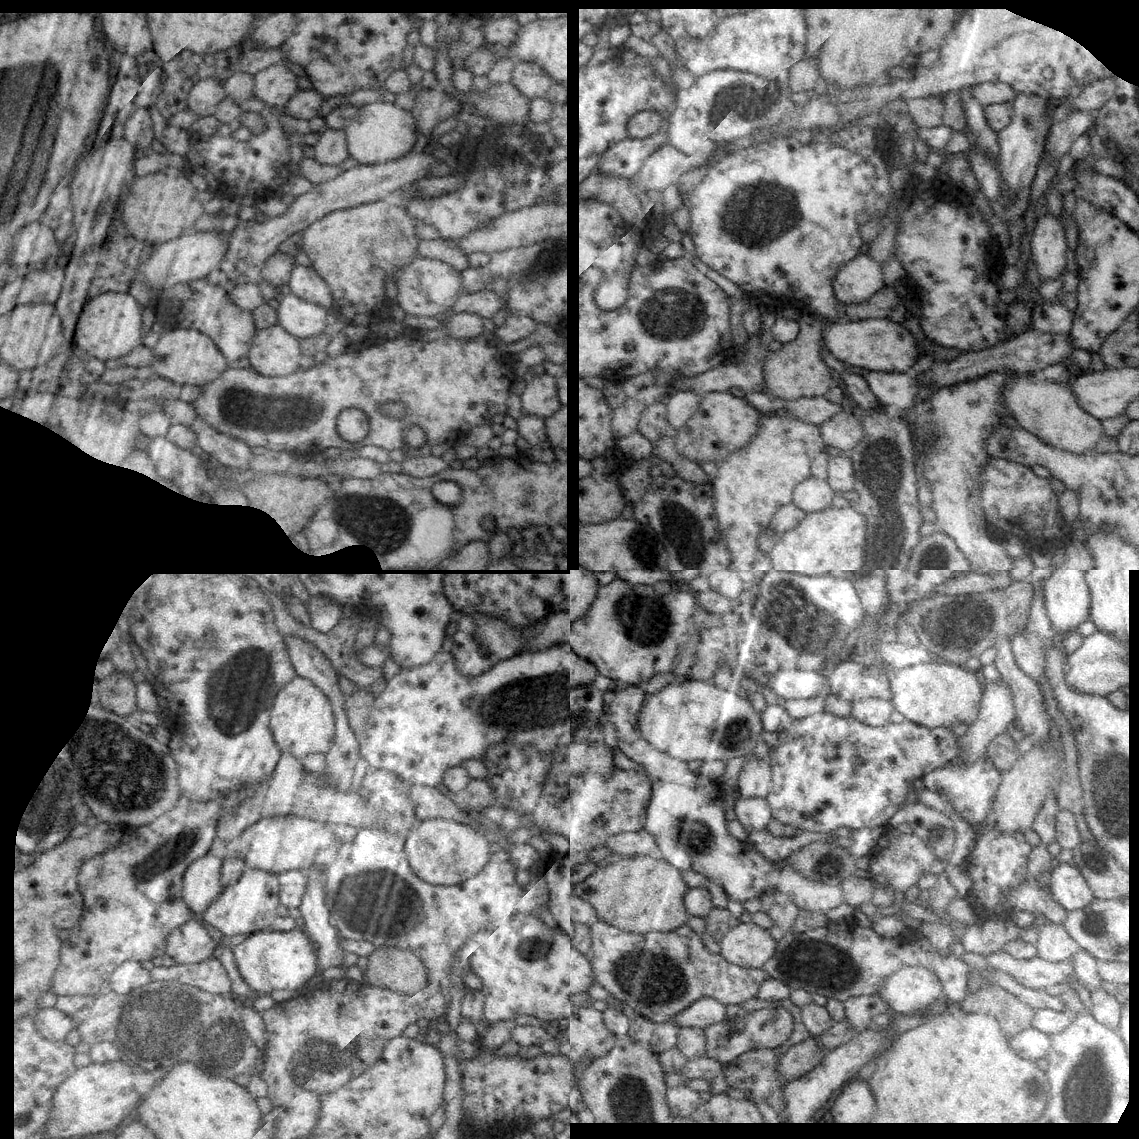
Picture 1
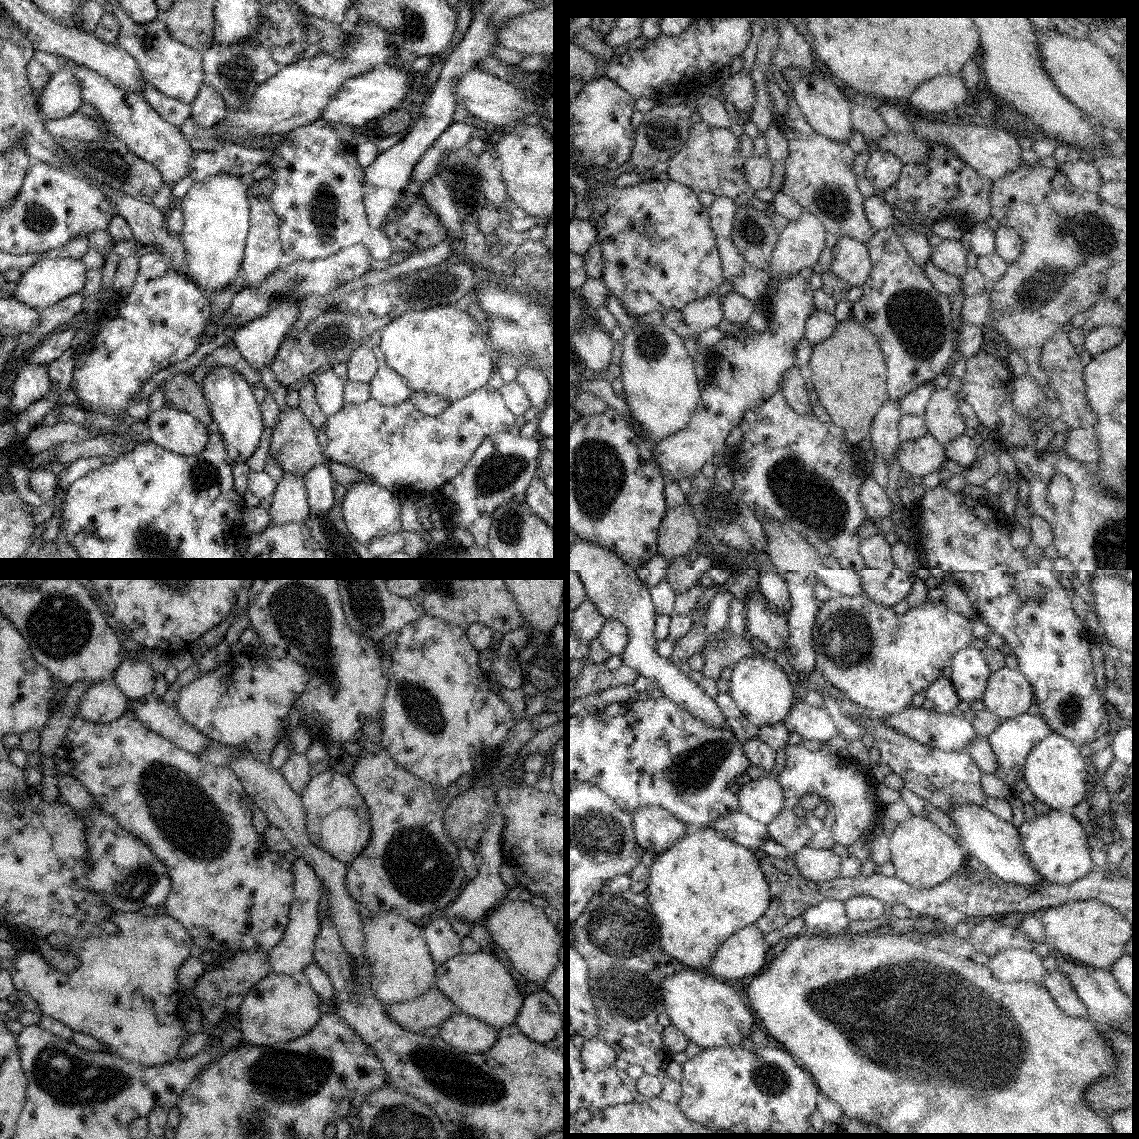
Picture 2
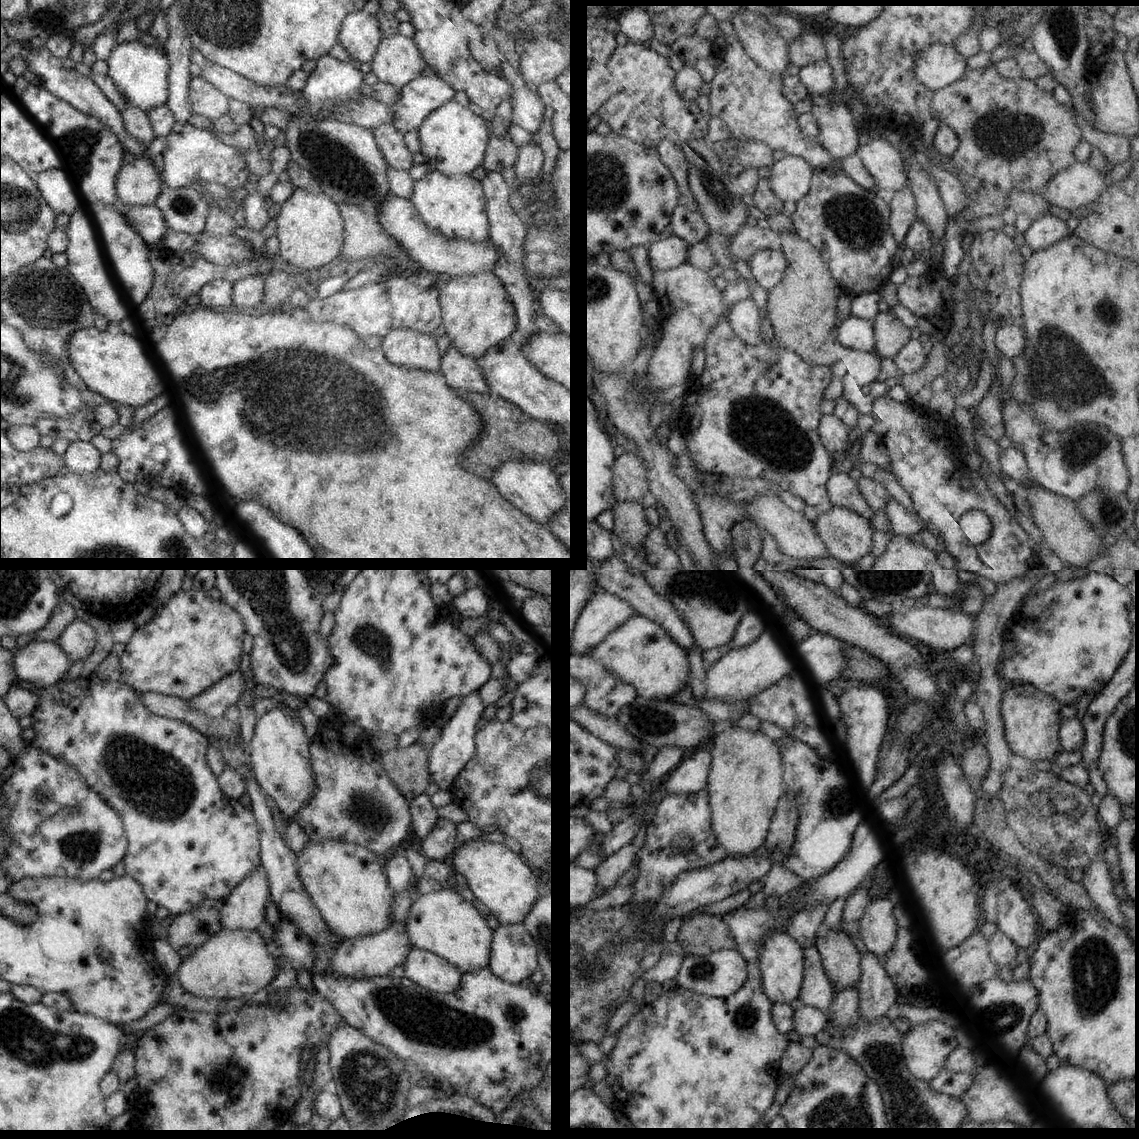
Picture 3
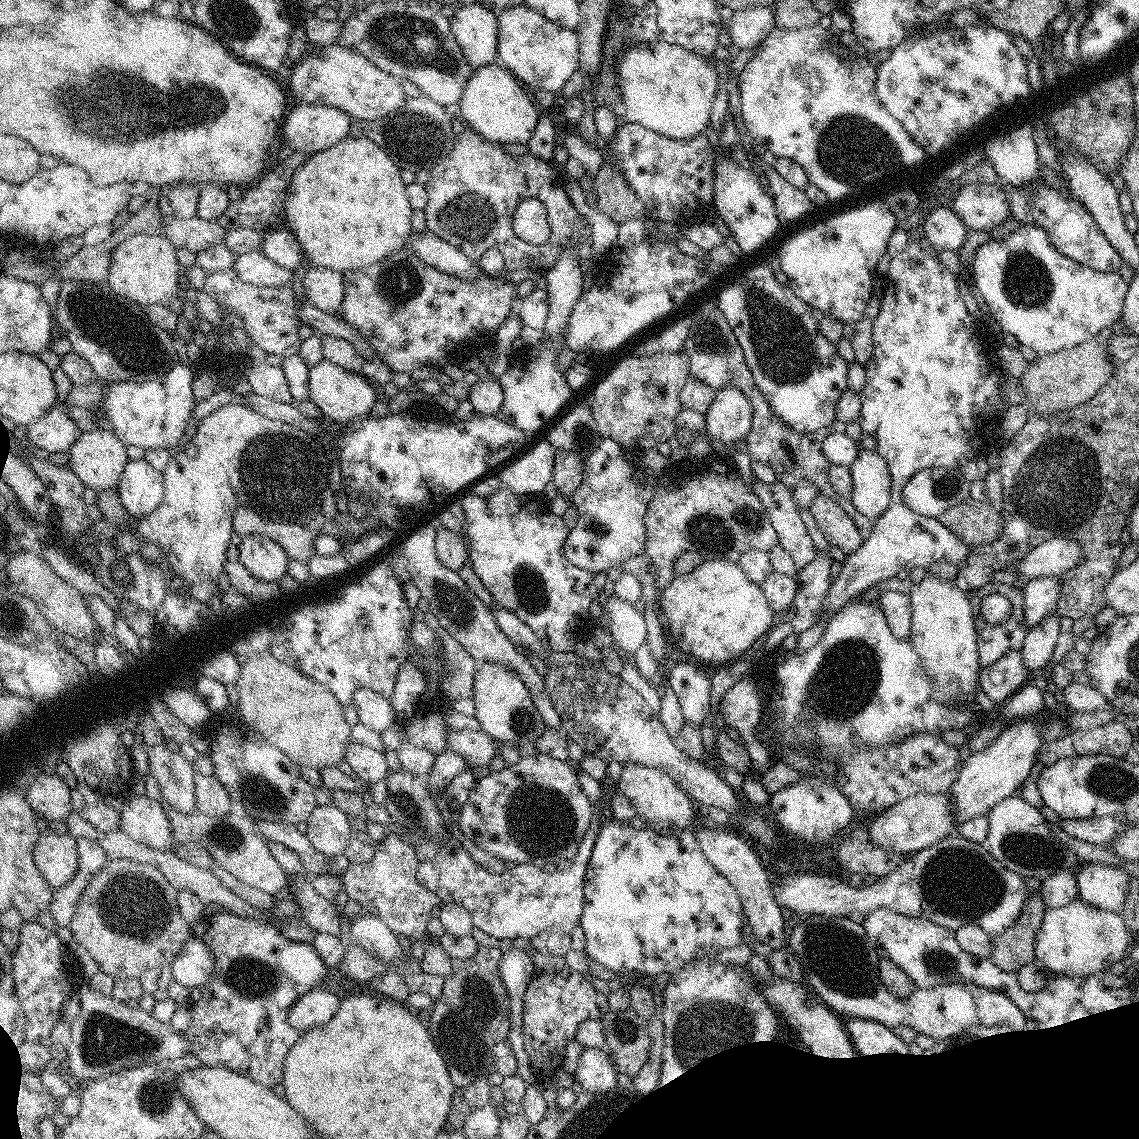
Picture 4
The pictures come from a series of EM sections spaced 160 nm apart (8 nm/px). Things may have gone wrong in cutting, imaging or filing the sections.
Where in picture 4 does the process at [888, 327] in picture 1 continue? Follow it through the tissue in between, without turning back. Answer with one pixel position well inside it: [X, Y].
[870, 485]

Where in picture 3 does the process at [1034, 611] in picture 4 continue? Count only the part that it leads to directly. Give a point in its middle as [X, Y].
[610, 872]

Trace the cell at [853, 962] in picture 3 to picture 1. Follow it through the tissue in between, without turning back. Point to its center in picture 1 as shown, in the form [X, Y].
[796, 370]

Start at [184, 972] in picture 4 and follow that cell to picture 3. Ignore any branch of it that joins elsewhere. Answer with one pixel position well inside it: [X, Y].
[936, 66]

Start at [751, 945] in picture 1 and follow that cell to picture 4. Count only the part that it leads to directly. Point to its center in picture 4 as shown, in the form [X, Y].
[329, 829]

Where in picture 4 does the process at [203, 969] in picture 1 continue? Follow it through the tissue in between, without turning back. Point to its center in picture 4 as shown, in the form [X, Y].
[408, 39]

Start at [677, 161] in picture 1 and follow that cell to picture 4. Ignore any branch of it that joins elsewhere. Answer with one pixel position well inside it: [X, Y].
[942, 229]

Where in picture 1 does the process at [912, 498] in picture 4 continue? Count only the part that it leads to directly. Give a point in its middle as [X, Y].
[858, 279]

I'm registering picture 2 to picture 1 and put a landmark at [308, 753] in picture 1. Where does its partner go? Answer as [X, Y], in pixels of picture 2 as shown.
[314, 989]

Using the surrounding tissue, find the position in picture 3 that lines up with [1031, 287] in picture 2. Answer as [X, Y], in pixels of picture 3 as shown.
[967, 188]

